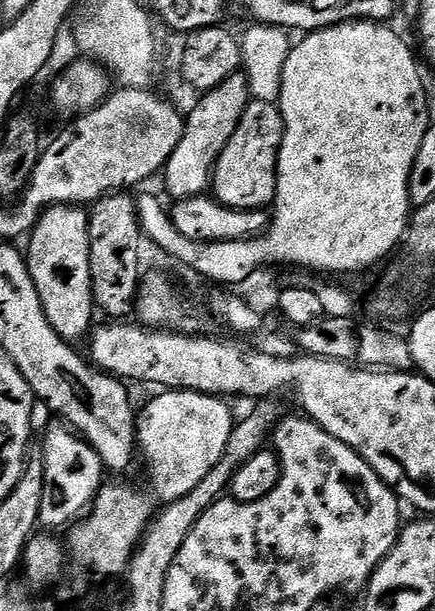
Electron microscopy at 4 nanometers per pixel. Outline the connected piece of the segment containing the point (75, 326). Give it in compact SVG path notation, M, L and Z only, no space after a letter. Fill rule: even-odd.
M81 205L49 207L29 232L27 242L31 281L35 281L35 289L39 293L43 313L47 313L47 321L51 321L51 329L55 329L55 333L64 339L84 340L95 323L89 211Z

